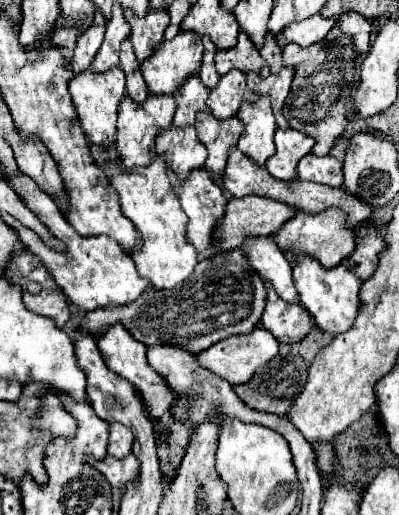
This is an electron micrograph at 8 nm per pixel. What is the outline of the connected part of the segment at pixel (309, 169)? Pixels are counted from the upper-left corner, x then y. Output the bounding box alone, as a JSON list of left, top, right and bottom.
[297,155,343,187]

